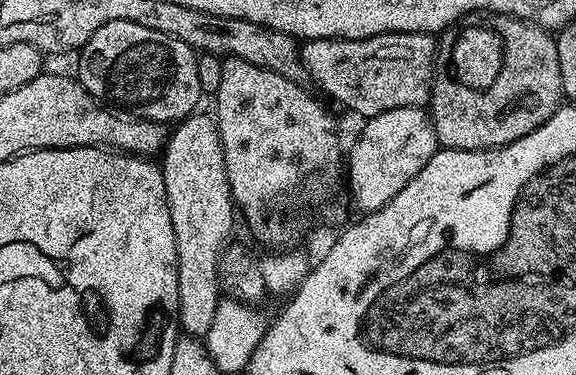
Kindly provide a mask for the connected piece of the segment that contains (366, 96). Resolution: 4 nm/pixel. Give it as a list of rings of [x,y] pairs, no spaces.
[[[381,33],[363,41],[340,41],[325,37],[319,41],[306,41],[300,52],[309,80],[314,80],[332,100],[339,101],[344,108],[359,113],[362,119],[369,119],[396,107],[422,107],[429,102],[436,72],[434,41],[435,38],[428,33]]]

